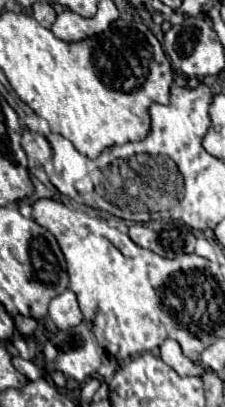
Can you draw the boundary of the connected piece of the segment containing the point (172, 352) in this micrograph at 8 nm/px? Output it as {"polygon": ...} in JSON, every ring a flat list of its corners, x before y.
{"polygon":[[173,339,163,341,163,345,159,347,159,355,179,375,203,375,203,367,199,367,191,359,187,359,183,355,183,351,181,351,181,345,177,341,173,341]]}

